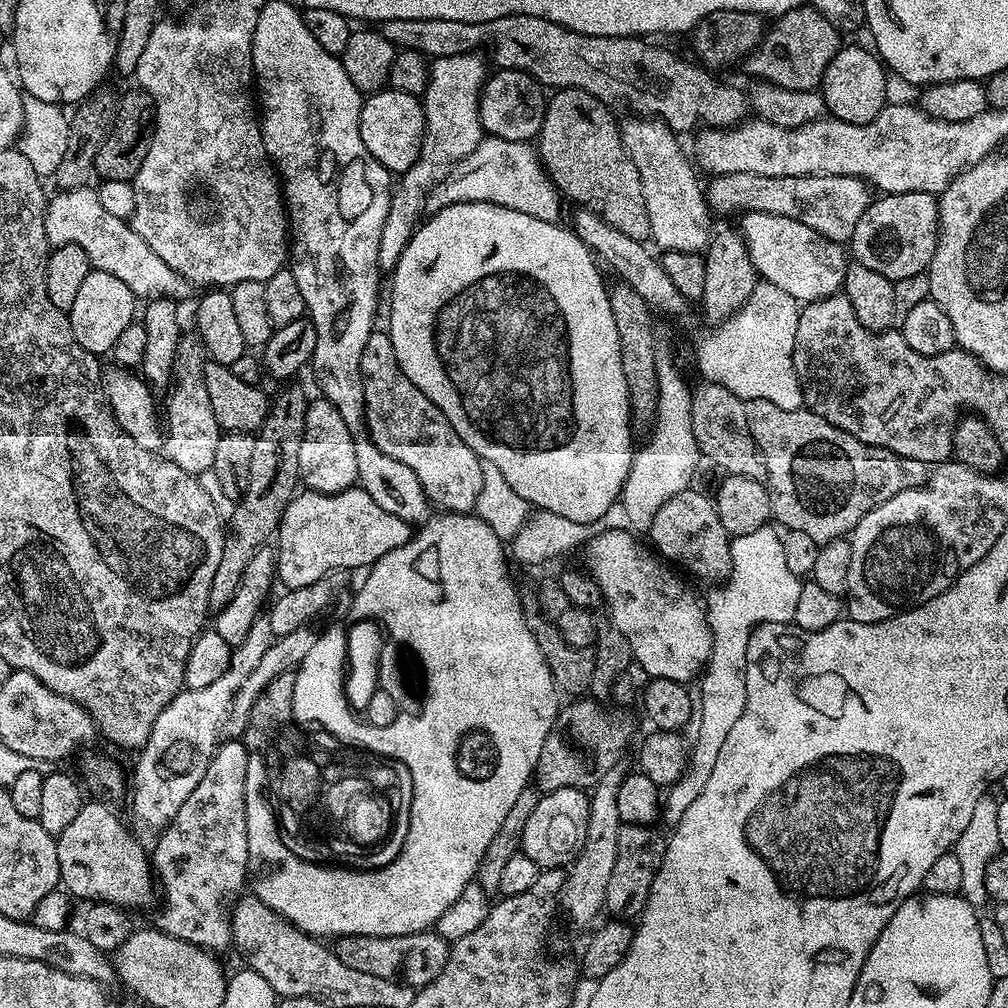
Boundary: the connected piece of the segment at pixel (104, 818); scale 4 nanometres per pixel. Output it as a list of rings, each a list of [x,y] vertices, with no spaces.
[[[85,802],[82,810],[78,810],[74,822],[62,830],[62,834],[55,837],[58,850],[58,870],[60,871],[60,884],[73,897],[81,896],[84,902],[103,902],[116,904],[119,908],[135,910],[140,908],[148,899],[154,896],[154,873],[150,863],[149,853],[128,833],[129,825],[119,820],[111,812],[109,805],[104,802],[92,804]]]

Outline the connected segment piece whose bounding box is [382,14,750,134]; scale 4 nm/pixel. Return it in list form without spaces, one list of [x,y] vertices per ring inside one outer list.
[[[510,14],[506,18],[494,18],[485,24],[454,22],[450,18],[398,18],[383,21],[382,31],[384,37],[397,50],[416,51],[422,57],[432,60],[450,58],[454,54],[467,52],[479,53],[483,44],[493,44],[496,47],[497,69],[512,68],[514,71],[524,71],[548,90],[581,88],[594,94],[603,104],[621,104],[637,117],[661,120],[669,130],[677,134],[692,134],[701,126],[735,128],[750,112],[750,100],[745,89],[743,92],[732,84],[723,84],[722,81],[715,80],[712,77],[715,75],[699,63],[691,59],[683,60],[678,53],[671,52],[668,48],[659,48],[656,42],[649,42],[638,36],[583,36],[571,32],[569,28],[563,28],[561,24],[530,14]]]

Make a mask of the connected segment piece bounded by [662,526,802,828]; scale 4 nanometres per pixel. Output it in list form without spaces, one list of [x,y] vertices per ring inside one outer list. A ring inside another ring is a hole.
[[[772,526],[753,530],[751,534],[731,537],[732,571],[735,578],[736,596],[740,596],[740,612],[752,608],[752,616],[712,616],[708,623],[712,631],[712,653],[702,675],[699,677],[698,720],[700,716],[700,737],[689,749],[686,767],[678,783],[671,785],[662,800],[662,818],[675,827],[686,814],[687,808],[698,798],[714,770],[715,759],[726,743],[734,722],[742,718],[746,706],[746,646],[752,632],[759,624],[792,624],[794,609],[798,606],[801,577],[786,570],[786,557],[782,551],[782,536]]]

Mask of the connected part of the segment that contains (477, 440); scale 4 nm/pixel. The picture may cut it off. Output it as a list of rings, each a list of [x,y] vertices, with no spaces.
[[[462,202],[461,204],[446,206],[442,210],[431,213],[427,218],[429,220],[425,224],[423,221],[416,231],[412,233],[406,250],[402,250],[402,258],[398,258],[395,268],[391,269],[390,272],[390,276],[392,276],[392,297],[389,300],[387,297],[386,300],[386,308],[388,304],[388,325],[386,325],[386,331],[390,342],[394,346],[394,354],[398,358],[398,366],[402,370],[402,374],[406,374],[406,378],[410,378],[410,382],[414,382],[414,386],[418,386],[418,390],[422,390],[422,394],[426,394],[426,398],[430,398],[430,402],[434,402],[434,406],[438,406],[438,410],[442,410],[442,414],[446,414],[446,422],[450,422],[450,426],[454,426],[458,438],[462,438],[462,442],[466,442],[466,446],[470,446],[470,450],[474,450],[476,456],[479,456],[481,460],[486,462],[494,462],[494,466],[498,466],[498,470],[502,470],[502,478],[506,478],[506,482],[510,482],[514,494],[518,494],[521,498],[528,501],[533,509],[541,512],[553,512],[562,518],[570,518],[573,526],[592,524],[595,520],[602,519],[611,510],[612,503],[621,499],[624,484],[628,481],[634,455],[634,447],[632,448],[634,425],[632,422],[632,407],[628,397],[628,387],[626,386],[626,374],[622,374],[618,330],[614,326],[614,314],[610,310],[608,288],[606,283],[604,284],[603,278],[600,277],[599,270],[596,269],[596,264],[598,265],[597,257],[592,249],[585,246],[576,237],[571,227],[564,225],[563,228],[563,223],[560,222],[555,224],[542,222],[538,218],[530,218],[530,214],[518,214],[518,210],[510,210],[506,206],[487,204],[486,202]]]

